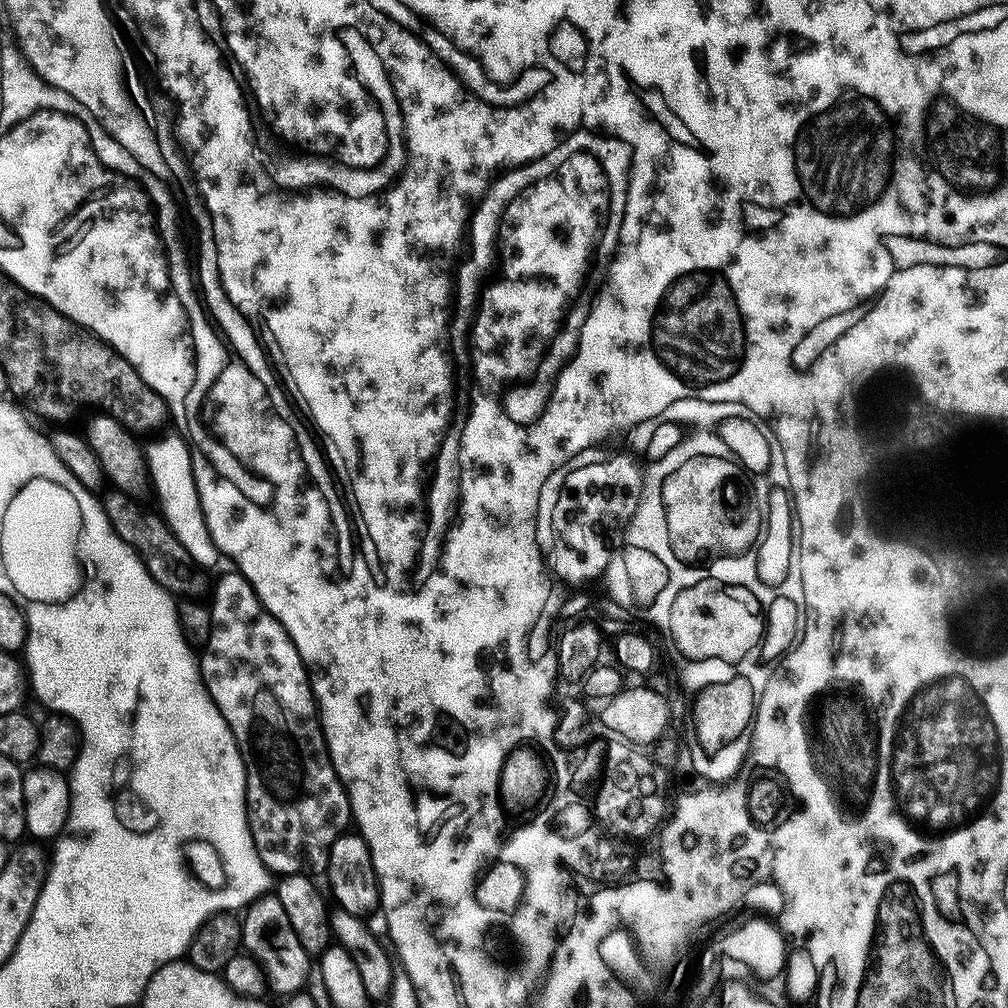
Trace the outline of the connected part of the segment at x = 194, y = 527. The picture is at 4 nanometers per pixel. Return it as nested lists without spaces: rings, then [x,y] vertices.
[[[183,435],[166,436],[147,445],[148,479],[151,491],[156,492],[156,500],[160,503],[159,515],[163,516],[169,530],[176,535],[178,542],[186,546],[190,558],[205,570],[212,570],[222,560],[214,538],[210,538],[210,530],[206,526],[206,518],[200,501],[201,485],[196,484],[196,472],[192,469],[193,449]]]

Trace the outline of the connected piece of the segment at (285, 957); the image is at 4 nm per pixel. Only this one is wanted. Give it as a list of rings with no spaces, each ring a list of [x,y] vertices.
[[[265,894],[252,901],[242,912],[242,948],[245,953],[255,957],[266,973],[269,989],[285,994],[296,994],[308,983],[308,976],[314,970],[313,957],[298,942],[286,910],[275,894]]]

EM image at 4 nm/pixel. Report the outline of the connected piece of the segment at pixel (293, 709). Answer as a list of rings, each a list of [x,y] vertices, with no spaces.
[[[229,570],[225,576],[215,577],[214,587],[211,589],[212,604],[210,611],[212,614],[212,633],[208,643],[203,645],[199,653],[200,661],[200,679],[208,687],[210,698],[218,706],[222,718],[226,718],[226,726],[234,734],[236,744],[240,747],[240,753],[244,759],[244,769],[246,770],[246,798],[248,799],[248,825],[250,834],[254,838],[254,846],[262,858],[262,862],[273,874],[279,874],[281,877],[298,876],[301,874],[323,873],[328,867],[328,855],[330,846],[340,836],[345,835],[347,826],[352,820],[352,807],[348,805],[348,790],[343,782],[338,778],[338,774],[332,765],[332,759],[328,753],[328,747],[324,741],[324,730],[320,727],[320,714],[316,707],[316,695],[312,692],[312,682],[305,668],[290,634],[284,627],[277,622],[272,615],[262,606],[258,594],[250,586],[250,582],[238,571]]]

